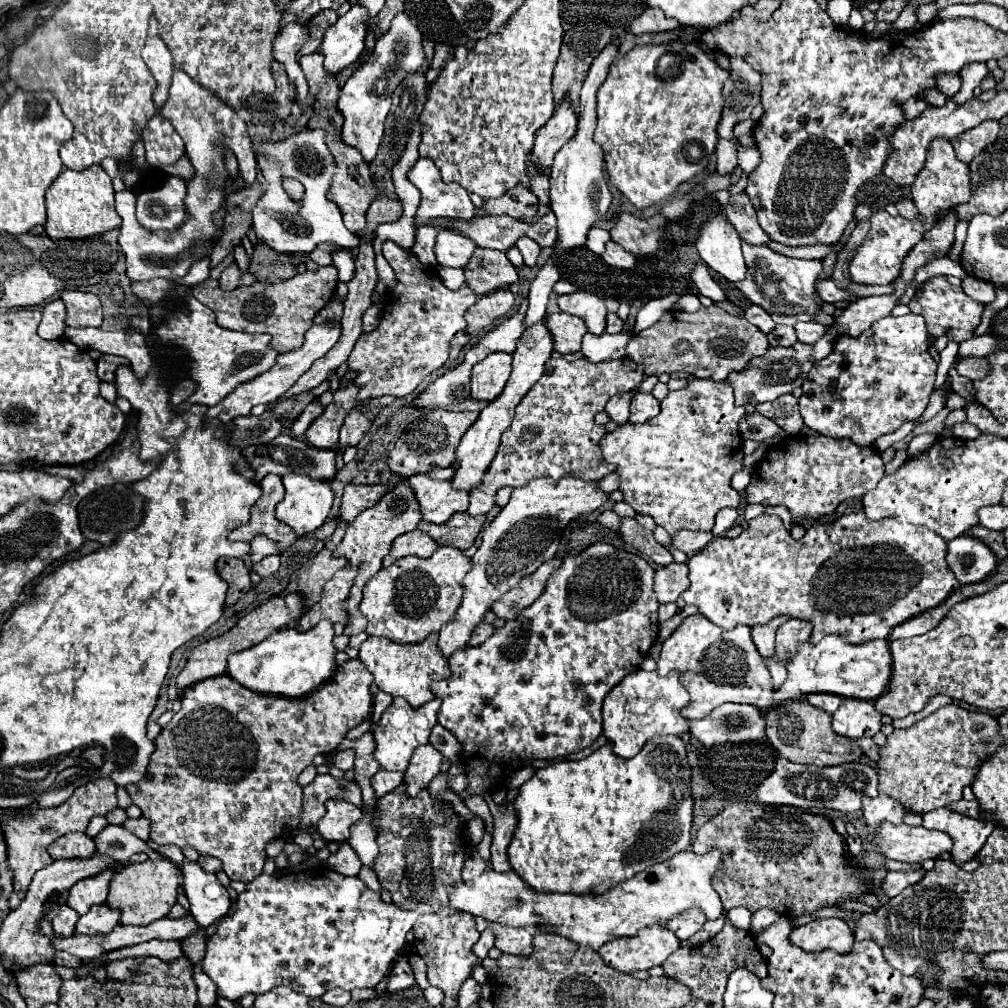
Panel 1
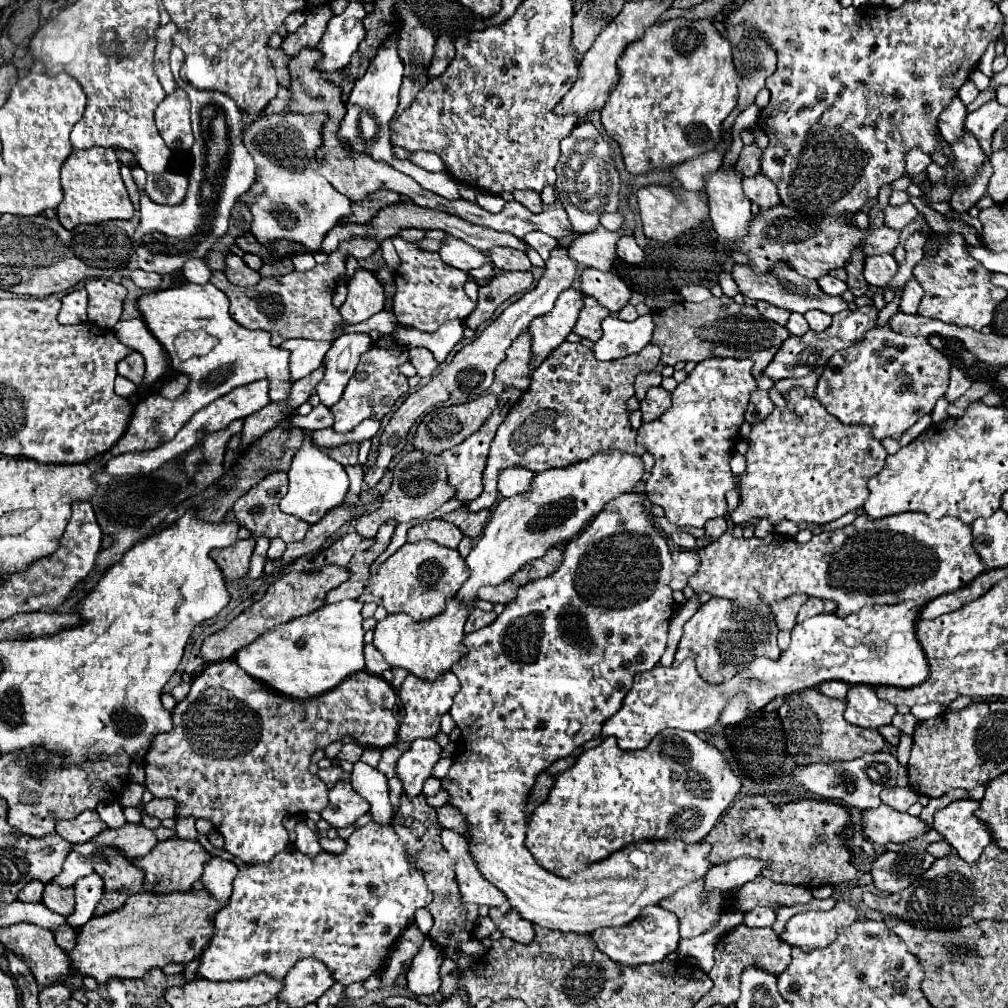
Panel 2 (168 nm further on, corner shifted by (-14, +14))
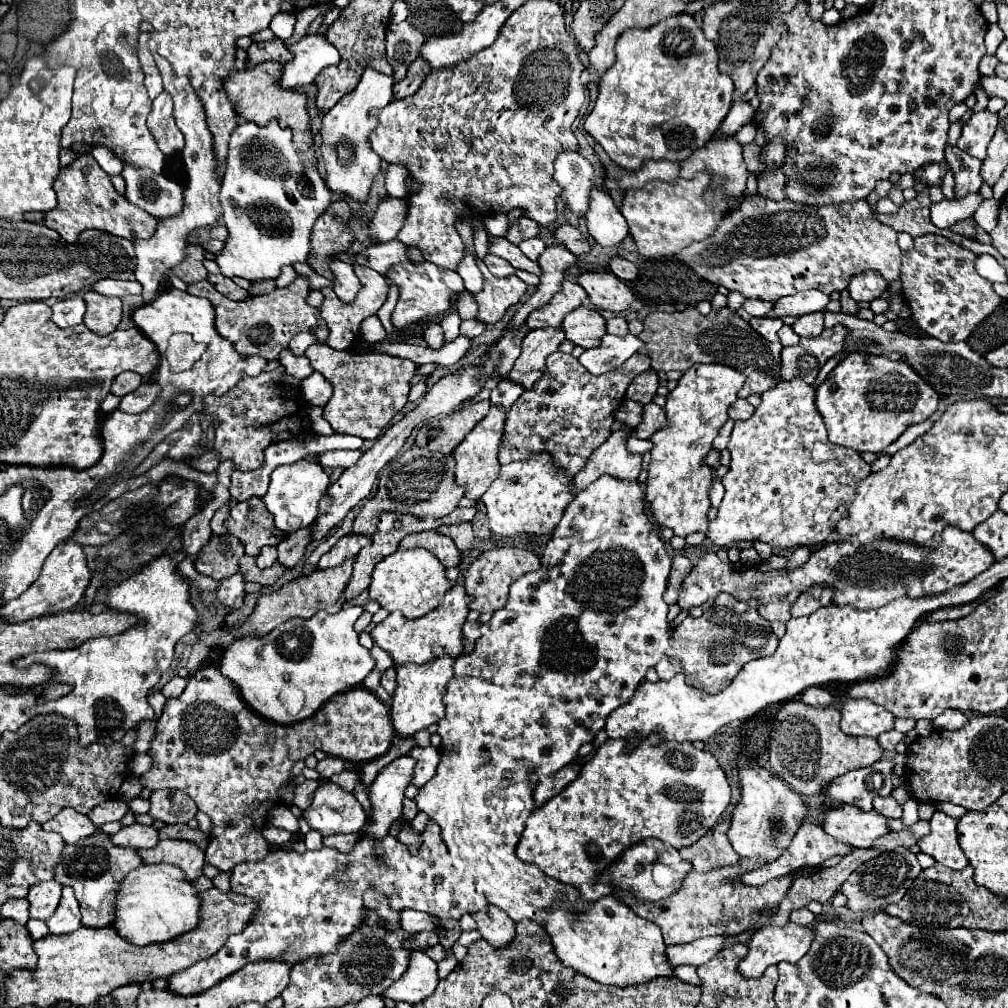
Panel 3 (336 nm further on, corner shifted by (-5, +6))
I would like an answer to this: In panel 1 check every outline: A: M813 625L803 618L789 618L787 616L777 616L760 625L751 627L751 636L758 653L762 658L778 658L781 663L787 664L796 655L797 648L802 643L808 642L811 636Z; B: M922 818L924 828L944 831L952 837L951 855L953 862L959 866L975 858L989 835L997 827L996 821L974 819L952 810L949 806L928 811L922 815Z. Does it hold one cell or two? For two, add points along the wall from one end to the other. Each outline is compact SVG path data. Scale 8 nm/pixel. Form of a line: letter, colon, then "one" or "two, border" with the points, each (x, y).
A: two, border (789, 618), (776, 630), (774, 636), (774, 656)
B: one

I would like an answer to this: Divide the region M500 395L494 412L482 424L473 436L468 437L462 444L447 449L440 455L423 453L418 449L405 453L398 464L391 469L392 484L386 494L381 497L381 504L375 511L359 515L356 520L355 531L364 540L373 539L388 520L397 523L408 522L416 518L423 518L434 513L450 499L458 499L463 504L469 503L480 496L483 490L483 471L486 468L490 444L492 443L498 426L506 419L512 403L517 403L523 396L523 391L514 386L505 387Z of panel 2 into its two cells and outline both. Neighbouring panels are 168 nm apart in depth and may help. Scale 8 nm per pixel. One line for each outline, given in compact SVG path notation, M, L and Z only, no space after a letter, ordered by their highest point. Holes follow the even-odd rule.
M514 386L505 387L504 393L500 395L498 404L494 412L486 419L485 424L482 424L481 429L478 429L473 436L468 437L462 444L455 445L454 448L447 449L446 452L440 454L441 459L446 467L447 480L452 487L456 488L455 499L469 503L480 496L483 490L483 471L486 468L490 444L492 443L498 426L506 419L512 403L517 403L519 398L523 396L523 391Z
M415 448L414 451L407 452L400 458L398 464L391 469L391 473L392 484L381 497L379 507L375 511L357 517L355 531L364 540L375 538L381 525L388 520L402 523L426 517L455 497L456 488L448 483L446 467L440 455L423 453Z

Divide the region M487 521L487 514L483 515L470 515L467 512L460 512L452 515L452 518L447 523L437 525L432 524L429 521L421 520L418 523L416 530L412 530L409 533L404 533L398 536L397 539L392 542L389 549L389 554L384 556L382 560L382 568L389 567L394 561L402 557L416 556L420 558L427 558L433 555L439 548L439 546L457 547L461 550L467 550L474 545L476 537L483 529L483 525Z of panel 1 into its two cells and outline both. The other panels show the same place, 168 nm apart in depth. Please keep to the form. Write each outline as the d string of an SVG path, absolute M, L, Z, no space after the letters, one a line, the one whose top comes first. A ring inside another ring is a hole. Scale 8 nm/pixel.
M460 512L452 515L447 523L437 525L421 520L417 529L427 533L439 546L457 547L467 550L474 545L476 537L487 521L487 514L470 515Z
M416 528L416 530L398 536L398 538L392 542L389 554L384 556L382 560L382 568L389 567L394 561L402 557L430 557L438 548L439 545L434 539L430 538L427 533L419 531Z

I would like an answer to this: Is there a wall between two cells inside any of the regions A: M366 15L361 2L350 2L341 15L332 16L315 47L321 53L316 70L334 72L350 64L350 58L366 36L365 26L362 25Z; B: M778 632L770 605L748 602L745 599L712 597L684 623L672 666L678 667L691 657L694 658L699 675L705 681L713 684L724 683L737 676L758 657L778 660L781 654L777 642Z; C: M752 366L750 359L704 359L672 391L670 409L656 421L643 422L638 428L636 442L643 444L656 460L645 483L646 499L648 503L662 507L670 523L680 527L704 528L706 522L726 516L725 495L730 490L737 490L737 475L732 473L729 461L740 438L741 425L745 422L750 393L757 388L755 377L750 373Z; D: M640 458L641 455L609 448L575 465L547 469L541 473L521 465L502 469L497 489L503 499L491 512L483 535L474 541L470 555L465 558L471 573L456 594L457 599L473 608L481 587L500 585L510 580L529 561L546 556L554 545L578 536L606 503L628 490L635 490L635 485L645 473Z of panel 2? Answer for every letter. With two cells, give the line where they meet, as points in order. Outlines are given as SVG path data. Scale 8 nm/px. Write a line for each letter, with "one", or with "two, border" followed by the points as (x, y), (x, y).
A: one
B: one
C: one
D: two, border (536, 473), (531, 480), (528, 494), (518, 494), (503, 498)

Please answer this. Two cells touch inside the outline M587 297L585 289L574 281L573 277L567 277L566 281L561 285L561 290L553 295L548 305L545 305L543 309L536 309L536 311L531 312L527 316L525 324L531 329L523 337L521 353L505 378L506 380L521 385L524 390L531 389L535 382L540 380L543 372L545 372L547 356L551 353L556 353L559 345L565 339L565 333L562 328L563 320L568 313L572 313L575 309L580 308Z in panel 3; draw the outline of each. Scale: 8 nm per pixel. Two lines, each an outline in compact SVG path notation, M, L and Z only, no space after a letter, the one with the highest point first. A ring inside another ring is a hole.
M567 277L561 285L561 290L553 295L548 305L543 309L531 312L525 320L529 328L562 328L563 320L568 313L580 308L587 298L587 292L573 277Z
M563 328L530 329L528 333L524 335L521 342L521 353L519 357L517 357L513 368L509 371L505 379L521 385L524 390L531 389L535 382L540 380L543 372L545 372L547 356L551 353L556 353L564 339L565 333L563 332Z

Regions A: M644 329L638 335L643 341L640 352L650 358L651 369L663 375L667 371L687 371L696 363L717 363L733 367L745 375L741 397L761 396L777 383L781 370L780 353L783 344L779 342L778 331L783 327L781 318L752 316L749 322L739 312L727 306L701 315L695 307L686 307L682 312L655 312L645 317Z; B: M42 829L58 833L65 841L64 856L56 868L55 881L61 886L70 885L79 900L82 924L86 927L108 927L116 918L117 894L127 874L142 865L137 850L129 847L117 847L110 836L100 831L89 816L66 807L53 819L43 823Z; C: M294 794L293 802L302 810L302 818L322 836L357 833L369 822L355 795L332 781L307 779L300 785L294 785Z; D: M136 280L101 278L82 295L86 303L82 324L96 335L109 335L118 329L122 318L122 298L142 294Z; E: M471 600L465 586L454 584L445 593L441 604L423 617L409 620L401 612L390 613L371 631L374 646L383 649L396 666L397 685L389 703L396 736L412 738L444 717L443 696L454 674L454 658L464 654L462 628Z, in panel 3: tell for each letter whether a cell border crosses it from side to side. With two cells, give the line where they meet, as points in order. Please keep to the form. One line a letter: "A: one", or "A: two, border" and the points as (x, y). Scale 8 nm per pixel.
A: two, border (748, 323), (768, 340), (778, 341)
B: two, border (99, 829), (77, 843), (66, 845)
C: two, border (322, 780), (312, 794), (311, 802), (302, 810)
D: two, border (91, 289), (102, 294), (121, 298)
E: two, border (453, 658), (446, 655), (427, 663), (404, 663), (396, 666)

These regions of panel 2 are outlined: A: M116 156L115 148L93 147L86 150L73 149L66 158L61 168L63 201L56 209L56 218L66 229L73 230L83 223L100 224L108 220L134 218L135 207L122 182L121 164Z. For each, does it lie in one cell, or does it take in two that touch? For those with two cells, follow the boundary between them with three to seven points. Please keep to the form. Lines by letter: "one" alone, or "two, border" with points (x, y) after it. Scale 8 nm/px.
A: one

